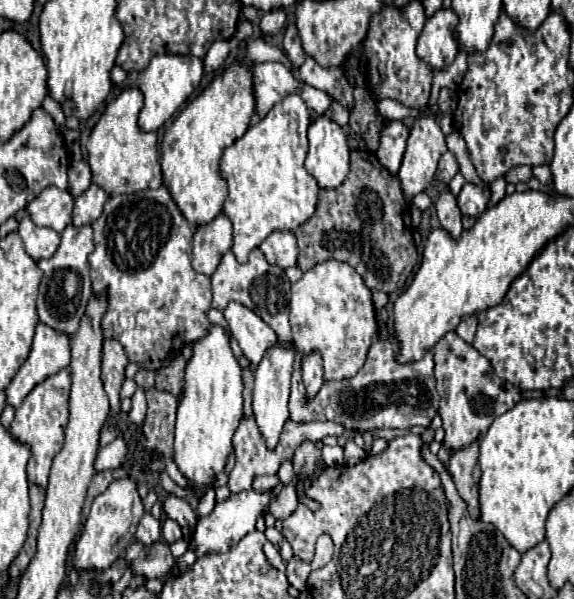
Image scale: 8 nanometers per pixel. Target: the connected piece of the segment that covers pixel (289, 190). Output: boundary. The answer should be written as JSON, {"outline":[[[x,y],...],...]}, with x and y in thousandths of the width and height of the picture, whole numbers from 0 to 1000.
{"outline":[[[523,157],[495,160],[491,170],[477,174],[477,180],[467,187],[463,197],[446,204],[429,217],[429,224],[411,234],[404,244],[397,244],[383,267],[383,294],[397,307],[397,331],[390,337],[387,354],[401,364],[408,381],[408,407],[404,421],[418,441],[432,434],[432,424],[449,414],[477,384],[491,387],[512,387],[523,374],[530,374],[551,351],[554,334],[554,307],[551,301],[533,287],[530,267],[537,254],[537,220],[540,200],[537,200],[537,180]]]}

